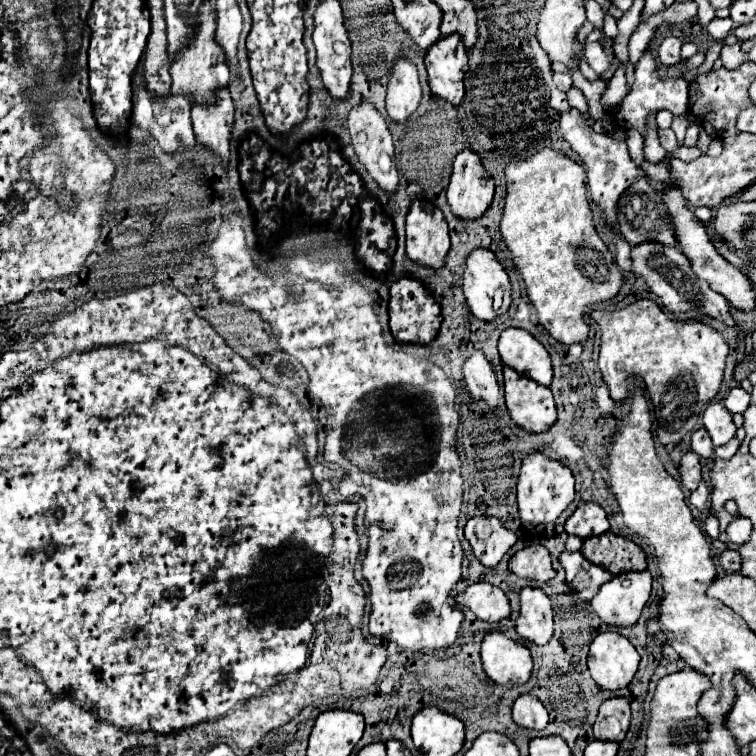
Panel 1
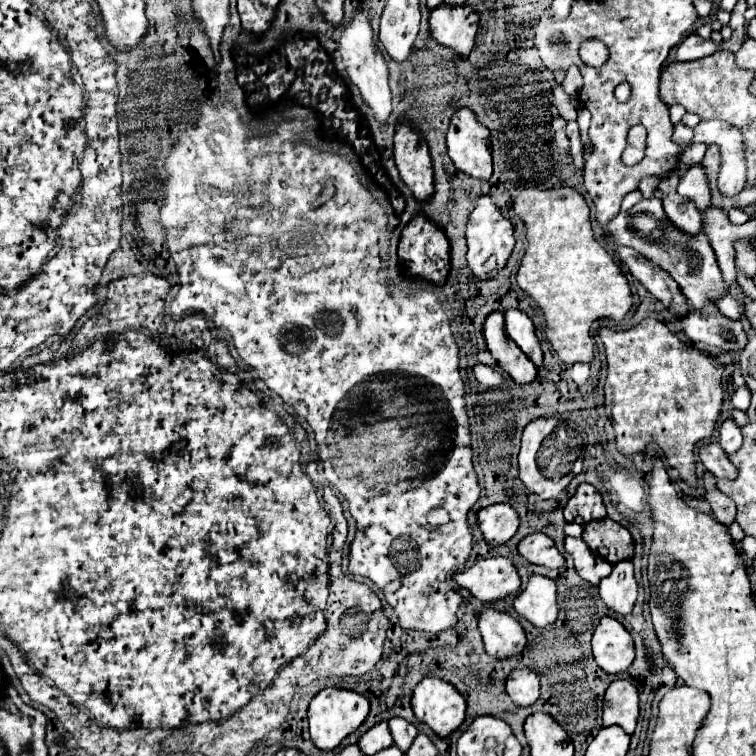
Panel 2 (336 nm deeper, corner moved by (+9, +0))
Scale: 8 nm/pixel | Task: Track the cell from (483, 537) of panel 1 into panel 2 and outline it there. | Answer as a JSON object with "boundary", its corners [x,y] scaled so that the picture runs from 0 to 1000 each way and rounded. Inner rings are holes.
{"boundary":[[[649,667],[634,675],[631,683],[636,704],[649,722],[673,717],[687,698],[687,683],[673,667]]]}

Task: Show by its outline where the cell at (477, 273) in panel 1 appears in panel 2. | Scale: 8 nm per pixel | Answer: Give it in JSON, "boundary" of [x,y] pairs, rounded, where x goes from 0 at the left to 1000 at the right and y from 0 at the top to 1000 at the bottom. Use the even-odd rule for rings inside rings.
{"boundary":[[[649,259],[634,262],[631,272],[623,280],[620,294],[618,294],[618,323],[620,323],[618,347],[620,347],[620,354],[626,357],[626,362],[631,368],[636,368],[636,370],[652,368],[668,352],[668,347],[671,347],[671,341],[681,325],[679,296],[671,288],[665,288],[663,278],[649,265]]]}

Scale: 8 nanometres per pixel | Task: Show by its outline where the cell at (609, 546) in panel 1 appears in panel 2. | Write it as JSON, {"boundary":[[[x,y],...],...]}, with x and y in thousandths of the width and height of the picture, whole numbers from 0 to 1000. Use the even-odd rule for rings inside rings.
{"boundary":[[[808,685],[776,693],[771,701],[771,714],[784,730],[798,733],[808,746],[837,738],[837,712],[832,701],[811,690]]]}

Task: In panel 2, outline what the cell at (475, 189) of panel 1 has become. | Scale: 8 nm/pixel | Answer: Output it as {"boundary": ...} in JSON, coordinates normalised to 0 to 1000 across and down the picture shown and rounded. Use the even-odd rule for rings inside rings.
{"boundary":[[[607,143],[597,153],[591,172],[594,206],[604,225],[644,238],[649,235],[649,185],[647,169],[628,159],[628,151],[620,143]]]}

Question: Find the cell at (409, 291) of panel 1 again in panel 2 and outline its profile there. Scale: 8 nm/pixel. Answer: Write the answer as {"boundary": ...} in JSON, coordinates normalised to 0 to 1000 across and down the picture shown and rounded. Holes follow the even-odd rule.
{"boundary":[[[546,286],[546,291],[533,302],[530,317],[528,317],[530,354],[544,365],[557,365],[565,373],[586,378],[597,354],[594,344],[597,344],[594,323],[591,323],[591,312],[586,312],[586,304],[578,296],[570,296],[565,286]]]}

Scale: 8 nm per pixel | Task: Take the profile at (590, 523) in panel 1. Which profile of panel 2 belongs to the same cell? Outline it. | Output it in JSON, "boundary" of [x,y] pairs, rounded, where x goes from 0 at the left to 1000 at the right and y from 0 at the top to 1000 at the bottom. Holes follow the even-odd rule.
{"boundary":[[[769,640],[747,669],[747,688],[750,690],[779,693],[782,688],[795,688],[800,683],[803,680],[800,680],[795,653],[782,640]]]}

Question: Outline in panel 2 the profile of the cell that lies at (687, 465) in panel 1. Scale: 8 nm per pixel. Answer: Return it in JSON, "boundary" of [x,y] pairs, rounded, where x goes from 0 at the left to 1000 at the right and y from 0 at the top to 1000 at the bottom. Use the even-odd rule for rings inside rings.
{"boundary":[[[935,624],[930,630],[930,643],[933,643],[933,661],[943,672],[943,685],[951,693],[959,693],[959,696],[970,693],[972,690],[972,683],[975,683],[975,672],[972,672],[972,667],[970,667],[967,659],[962,659],[956,651],[951,651],[948,632]]]}

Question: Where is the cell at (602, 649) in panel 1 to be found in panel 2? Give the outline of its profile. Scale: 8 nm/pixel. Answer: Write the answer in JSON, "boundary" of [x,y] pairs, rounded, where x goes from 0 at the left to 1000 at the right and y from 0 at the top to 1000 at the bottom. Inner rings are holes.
{"boundary":[[[800,815],[787,831],[784,868],[803,892],[819,892],[835,881],[840,870],[837,844],[816,817]]]}

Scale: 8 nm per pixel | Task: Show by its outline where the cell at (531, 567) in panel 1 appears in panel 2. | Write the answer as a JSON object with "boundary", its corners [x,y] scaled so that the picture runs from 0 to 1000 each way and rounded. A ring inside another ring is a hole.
{"boundary":[[[700,706],[687,717],[687,733],[702,746],[721,751],[742,751],[747,746],[745,733],[734,725],[734,717],[724,706]]]}

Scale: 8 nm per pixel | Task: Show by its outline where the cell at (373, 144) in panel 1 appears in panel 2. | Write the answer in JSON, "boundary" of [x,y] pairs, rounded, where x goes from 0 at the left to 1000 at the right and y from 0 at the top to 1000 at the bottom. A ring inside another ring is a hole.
{"boundary":[[[472,16],[454,37],[454,48],[448,56],[448,66],[459,90],[459,98],[464,108],[478,119],[480,132],[485,140],[496,148],[496,156],[501,161],[509,161],[512,153],[517,151],[517,119],[515,119],[515,93],[509,85],[509,77],[504,66],[493,56],[493,37],[483,16]]]}

